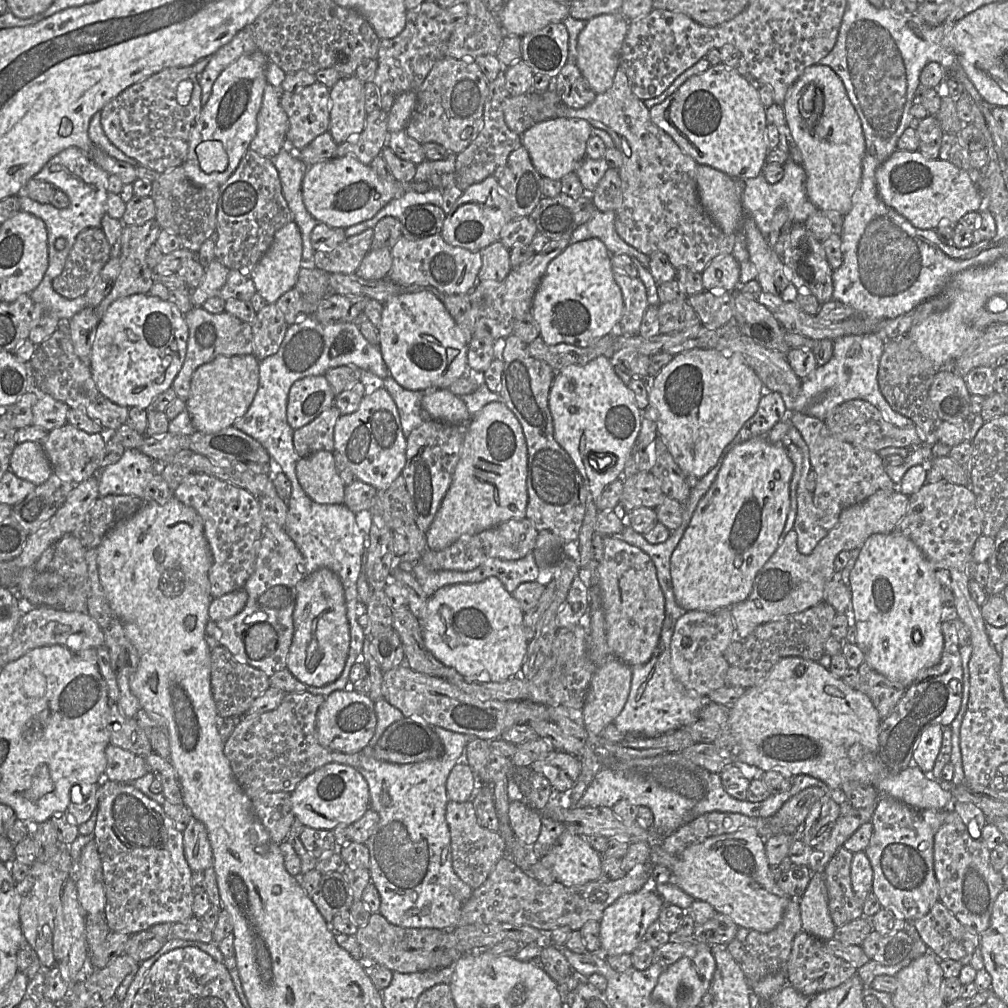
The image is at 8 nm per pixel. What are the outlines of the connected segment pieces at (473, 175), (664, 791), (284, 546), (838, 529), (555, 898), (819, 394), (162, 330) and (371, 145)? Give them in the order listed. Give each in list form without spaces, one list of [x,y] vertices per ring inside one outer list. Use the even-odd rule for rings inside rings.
[[[505,69],[499,72],[497,77],[488,83],[488,94],[484,104],[483,124],[477,137],[462,152],[456,154],[455,175],[456,185],[462,190],[483,181],[489,176],[497,180],[501,177],[508,157],[512,151],[520,147],[520,134],[511,131],[505,123],[503,102],[509,97],[505,82]]]
[[[681,752],[664,753],[652,757],[631,758],[631,759],[614,759],[609,758],[610,763],[603,765],[596,773],[594,779],[585,790],[582,797],[576,803],[576,808],[589,808],[606,806],[612,808],[615,803],[622,799],[627,799],[636,806],[647,806],[651,809],[654,821],[653,828],[661,836],[661,844],[664,839],[673,833],[683,824],[695,819],[696,817],[713,811],[741,813],[749,817],[769,817],[774,815],[783,804],[796,793],[817,786],[825,790],[825,793],[831,791],[819,779],[809,775],[799,774],[794,776],[792,787],[785,792],[771,794],[765,800],[760,802],[750,802],[748,800],[738,800],[729,795],[724,789],[720,773],[711,772],[685,758]]]
[[[267,523],[258,543],[255,570],[243,587],[248,593],[245,607],[236,616],[216,622],[221,631],[219,638],[221,644],[237,660],[263,671],[268,677],[287,668],[287,658],[294,634],[293,611],[296,603],[297,585],[305,576],[304,558],[284,527]],[[259,622],[267,622],[275,629],[278,642],[272,654],[255,660],[251,659],[246,652],[245,636],[248,629]]]
[[[879,490],[865,501],[844,509],[837,524],[816,545],[812,553],[804,555],[797,548],[797,533],[791,530],[779,544],[777,550],[758,572],[749,596],[731,607],[731,614],[736,625],[737,638],[744,640],[758,626],[781,619],[788,615],[800,613],[824,601],[825,584],[834,577],[834,561],[841,551],[861,549],[866,540],[873,534],[889,534],[908,510],[909,496],[898,490]]]
[[[510,857],[501,858],[491,871],[485,882],[473,889],[469,900],[463,905],[457,926],[468,924],[512,923],[528,925],[543,931],[553,931],[560,926],[569,926],[572,930],[581,930],[582,926],[590,921],[600,921],[604,910],[615,902],[620,896],[640,890],[649,880],[652,864],[647,863],[635,866],[622,878],[613,881],[589,881],[581,885],[565,886],[555,881],[545,885],[525,873]]]
[[[839,337],[833,345],[831,359],[815,371],[802,379],[801,390],[797,396],[781,395],[787,413],[796,411],[808,414],[824,421],[828,414],[840,404],[854,399],[865,400],[878,408],[883,416],[898,428],[912,427],[913,421],[894,411],[880,391],[878,383],[878,369],[883,352],[868,353],[860,351],[859,345],[852,345],[863,338]]]
[[[149,294],[120,298],[97,325],[89,365],[93,381],[113,403],[148,411],[153,399],[172,387],[185,360],[188,335],[184,314],[168,300]]]
[[[382,109],[368,113],[362,132],[338,145],[335,157],[355,156],[363,164],[370,165],[387,146],[387,120],[388,113]]]

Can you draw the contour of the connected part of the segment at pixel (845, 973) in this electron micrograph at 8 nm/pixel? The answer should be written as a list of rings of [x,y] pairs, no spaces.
[[[804,930],[795,936],[786,966],[786,976],[788,984],[794,987],[799,993],[813,997],[823,991],[843,984],[856,972],[857,968],[834,955],[827,947],[825,941],[814,937]]]

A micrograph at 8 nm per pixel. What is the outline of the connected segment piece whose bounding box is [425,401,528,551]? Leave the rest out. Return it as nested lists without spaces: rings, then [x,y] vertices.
[[[503,401],[485,405],[465,426],[460,458],[452,482],[425,533],[427,546],[443,550],[463,535],[490,529],[510,519],[526,517],[527,444],[522,427]]]

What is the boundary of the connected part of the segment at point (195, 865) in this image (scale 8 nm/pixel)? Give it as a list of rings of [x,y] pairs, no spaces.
[[[193,816],[183,831],[183,846],[186,861],[192,871],[204,872],[214,865],[207,829]]]

